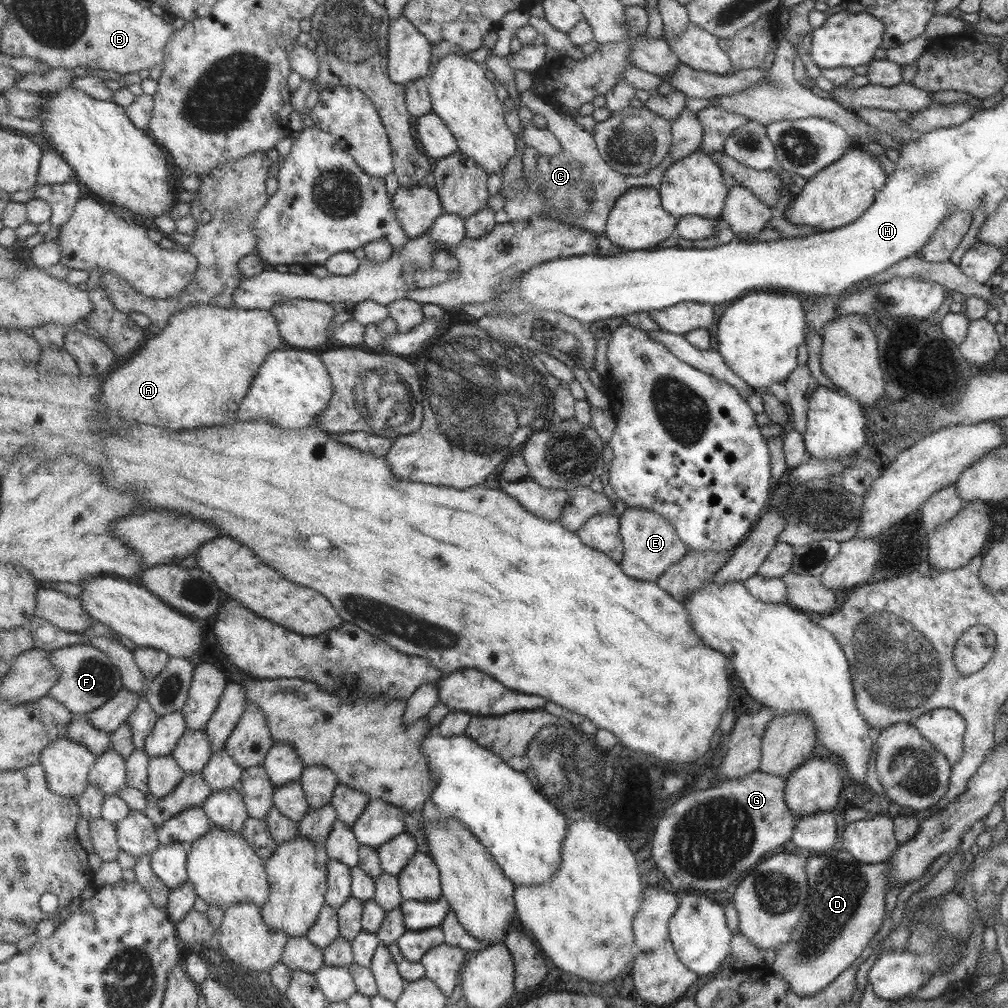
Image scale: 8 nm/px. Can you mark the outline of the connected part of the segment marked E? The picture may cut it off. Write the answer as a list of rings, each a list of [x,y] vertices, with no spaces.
[[[627,506],[618,517],[618,531],[622,541],[621,569],[628,577],[641,581],[654,581],[658,576],[677,563],[688,549],[679,540],[674,525],[667,517],[659,513],[642,508],[631,508]]]

